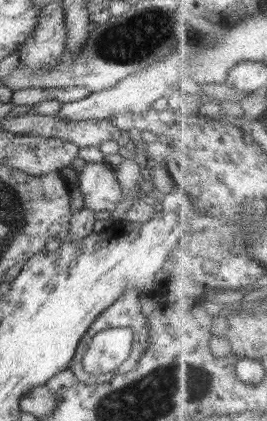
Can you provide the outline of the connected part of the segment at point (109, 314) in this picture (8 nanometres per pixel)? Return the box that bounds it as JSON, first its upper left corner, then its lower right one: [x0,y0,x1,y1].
[69,290,150,385]

